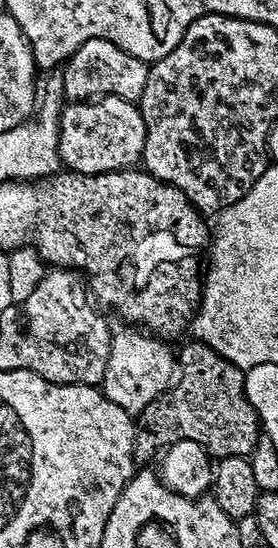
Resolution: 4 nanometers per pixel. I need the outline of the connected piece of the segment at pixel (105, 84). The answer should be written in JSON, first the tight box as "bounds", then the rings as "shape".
{"bounds":[62,39,148,104],"shape":[[[108,39],[85,41],[85,45],[81,45],[81,49],[77,49],[71,58],[62,64],[63,93],[71,101],[90,101],[112,95],[138,104],[141,93],[145,93],[147,69],[148,64],[125,53],[125,49],[113,45],[113,41]]]}

